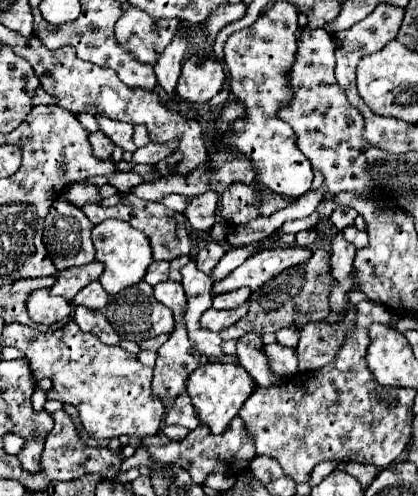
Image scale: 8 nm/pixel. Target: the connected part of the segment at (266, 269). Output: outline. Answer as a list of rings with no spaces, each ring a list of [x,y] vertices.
[[[276,247],[276,249],[262,249],[248,257],[228,279],[220,279],[220,283],[212,285],[212,295],[228,293],[240,287],[250,287],[256,291],[260,285],[264,285],[268,279],[276,277],[280,271],[304,263],[312,257],[310,249],[302,247]]]

